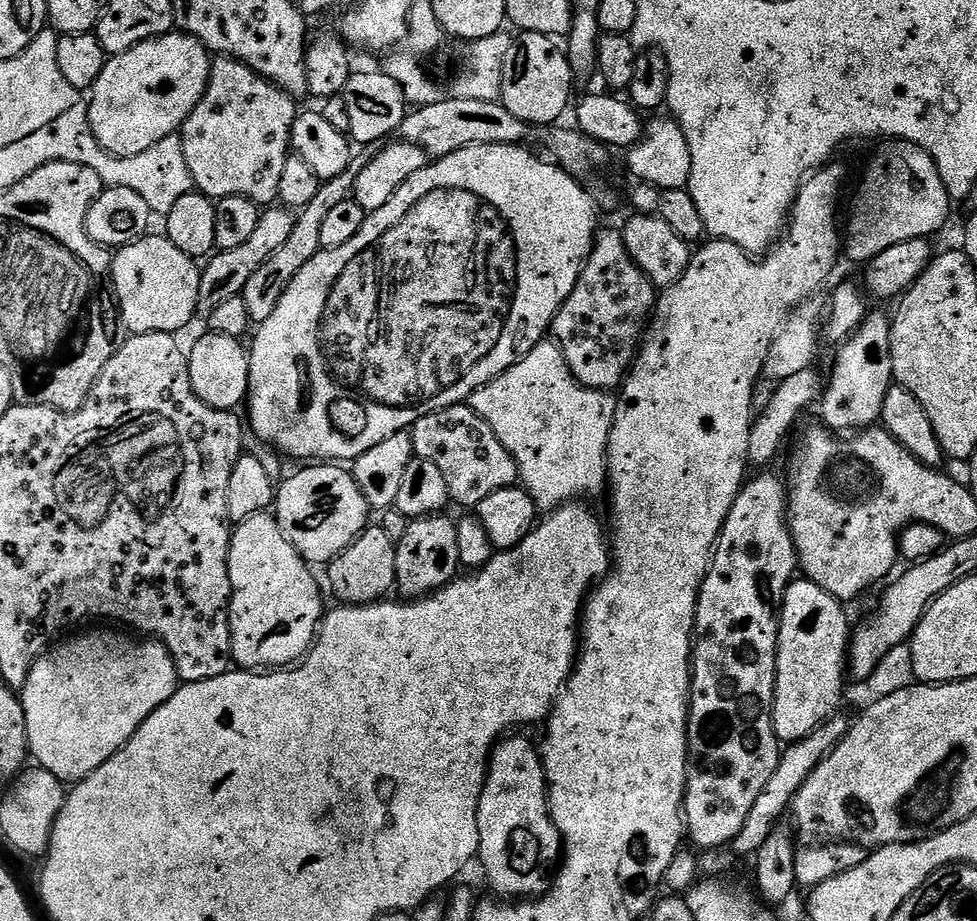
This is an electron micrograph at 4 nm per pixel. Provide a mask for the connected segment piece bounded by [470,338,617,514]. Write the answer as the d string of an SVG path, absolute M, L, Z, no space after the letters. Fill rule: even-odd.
M545 338L540 341L538 346L534 346L534 350L530 350L530 354L526 354L522 359L516 361L515 364L511 364L498 378L494 378L486 386L479 388L470 397L470 407L488 423L490 430L498 438L498 442L502 442L504 449L516 461L519 483L522 485L524 491L530 494L530 498L536 503L537 509L541 513L551 514L556 509L564 507L565 504L579 501L581 498L588 498L584 496L592 496L595 492L601 491L603 493L605 491L608 479L608 439L610 438L612 423L616 417L616 401L617 397L611 391L600 392L596 388L582 386L578 382L578 378L574 378L574 374L566 362L559 344Z

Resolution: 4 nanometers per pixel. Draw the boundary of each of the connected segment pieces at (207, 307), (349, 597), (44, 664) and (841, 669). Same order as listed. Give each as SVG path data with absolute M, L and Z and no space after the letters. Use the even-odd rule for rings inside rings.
M283 206L265 207L260 214L258 230L254 230L252 237L246 242L242 242L242 246L237 246L234 250L217 251L203 265L200 274L199 311L204 314L210 313L214 310L214 306L226 302L226 298L234 298L241 295L246 282L250 282L250 278L254 278L256 271L272 257L274 250L279 250L281 246L286 246L286 238L290 238L296 221L297 217L294 215L293 209Z
M369 526L353 544L346 546L346 550L330 561L326 571L328 584L341 605L355 606L383 601L396 587L396 541L386 538L386 530L379 526Z
M84 632L81 636L71 636L61 639L55 646L49 647L48 651L34 662L19 697L20 703L24 706L26 730L28 731L28 750L31 759L39 767L54 774L55 778L63 781L65 785L75 786L90 774L94 774L94 770L98 770L98 766L102 766L114 754L118 754L118 750L122 750L122 746L126 746L126 742L139 730L142 722L146 722L146 718L150 718L150 714L154 714L154 710L158 710L158 706L162 706L175 694L182 681L180 675L176 673L174 658L166 650L166 646L158 640L151 638L131 640L130 637L119 636L116 632Z
M807 578L793 579L780 604L780 633L776 651L776 693L772 725L777 740L797 744L841 711L850 627L845 605Z

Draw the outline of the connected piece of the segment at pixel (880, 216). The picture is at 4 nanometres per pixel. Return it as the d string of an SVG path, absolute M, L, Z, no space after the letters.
M889 139L872 156L872 161L864 168L864 177L856 188L856 197L852 200L852 216L856 220L865 220L860 228L860 244L868 251L875 254L886 250L904 240L913 239L914 234L920 238L931 237L931 232L936 232L940 224L948 220L952 212L954 201L948 195L946 186L942 182L942 174L938 174L938 166L934 166L934 158L926 154L918 145L909 140Z

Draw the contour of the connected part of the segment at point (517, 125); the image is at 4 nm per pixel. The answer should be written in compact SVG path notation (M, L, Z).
M442 98L433 104L419 105L409 111L398 129L403 143L424 149L429 157L449 156L463 148L479 144L523 145L530 132L530 125L514 118L506 106L494 100L474 98Z

